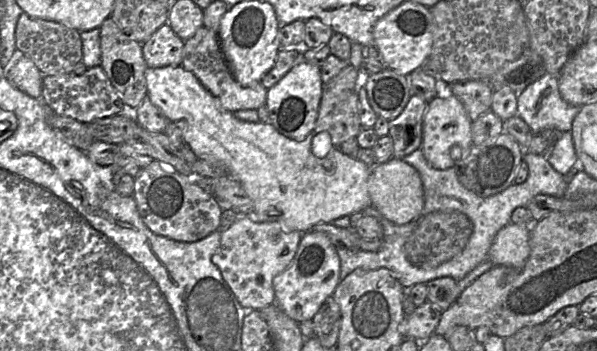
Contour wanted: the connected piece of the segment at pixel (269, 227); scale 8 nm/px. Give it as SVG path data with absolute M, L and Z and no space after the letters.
M239 217L229 229L220 232L220 244L212 262L237 301L246 311L258 311L274 304L273 278L292 262L302 233L277 222L255 222L248 217Z

